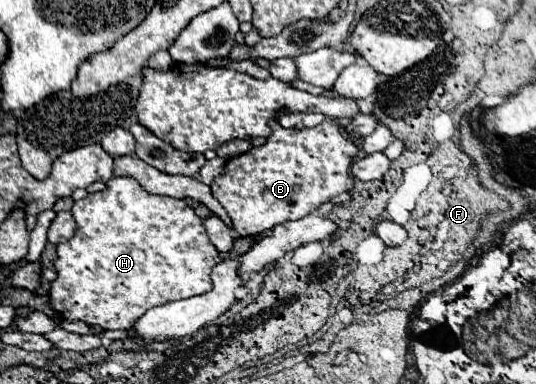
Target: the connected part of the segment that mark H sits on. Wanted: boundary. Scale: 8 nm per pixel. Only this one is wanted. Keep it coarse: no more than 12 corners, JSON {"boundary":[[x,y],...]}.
{"boundary":[[131,177],[73,205],[51,307],[129,329],[211,291],[183,199]]}

